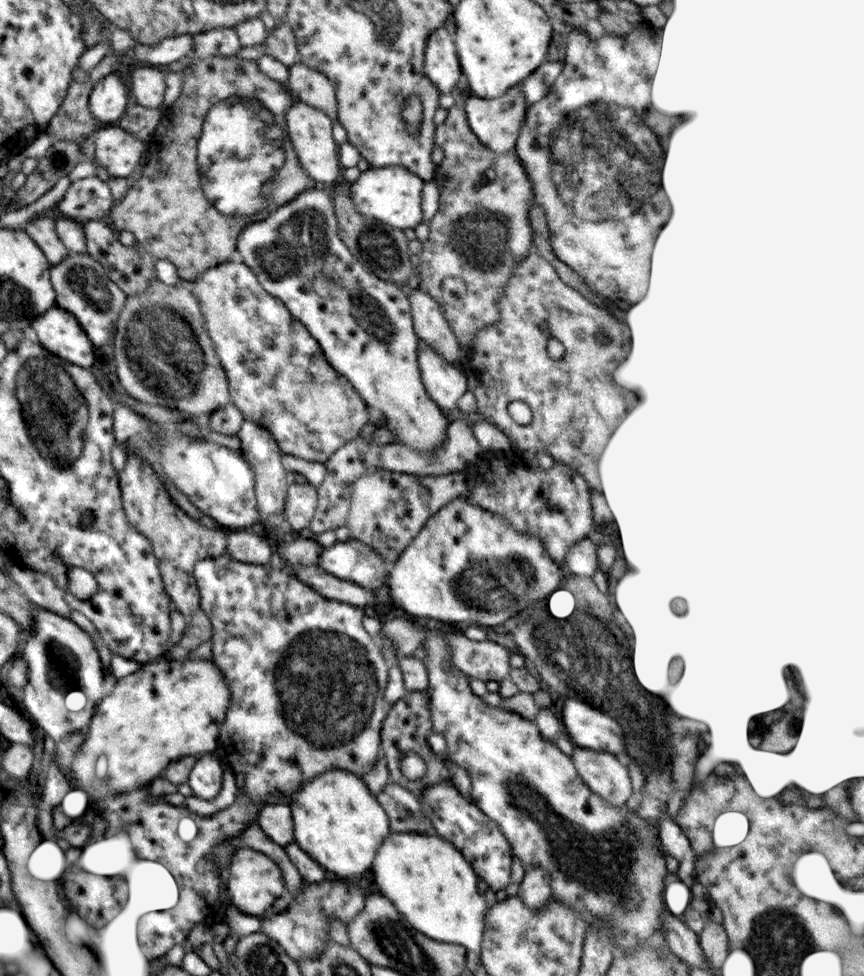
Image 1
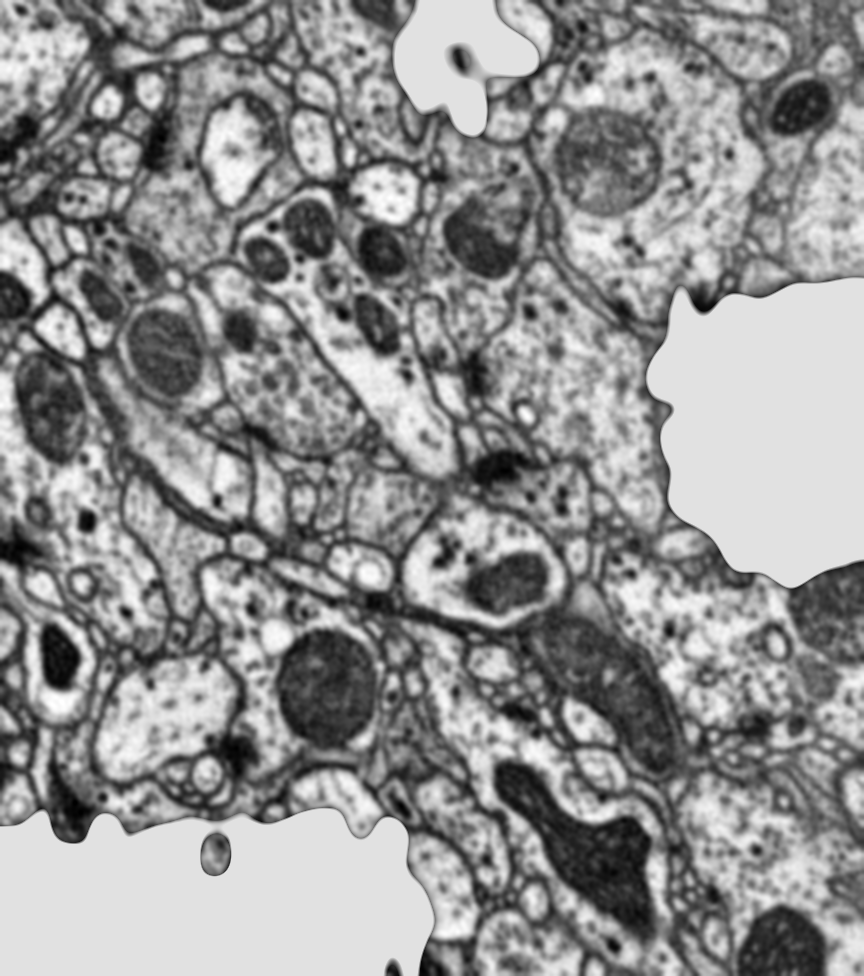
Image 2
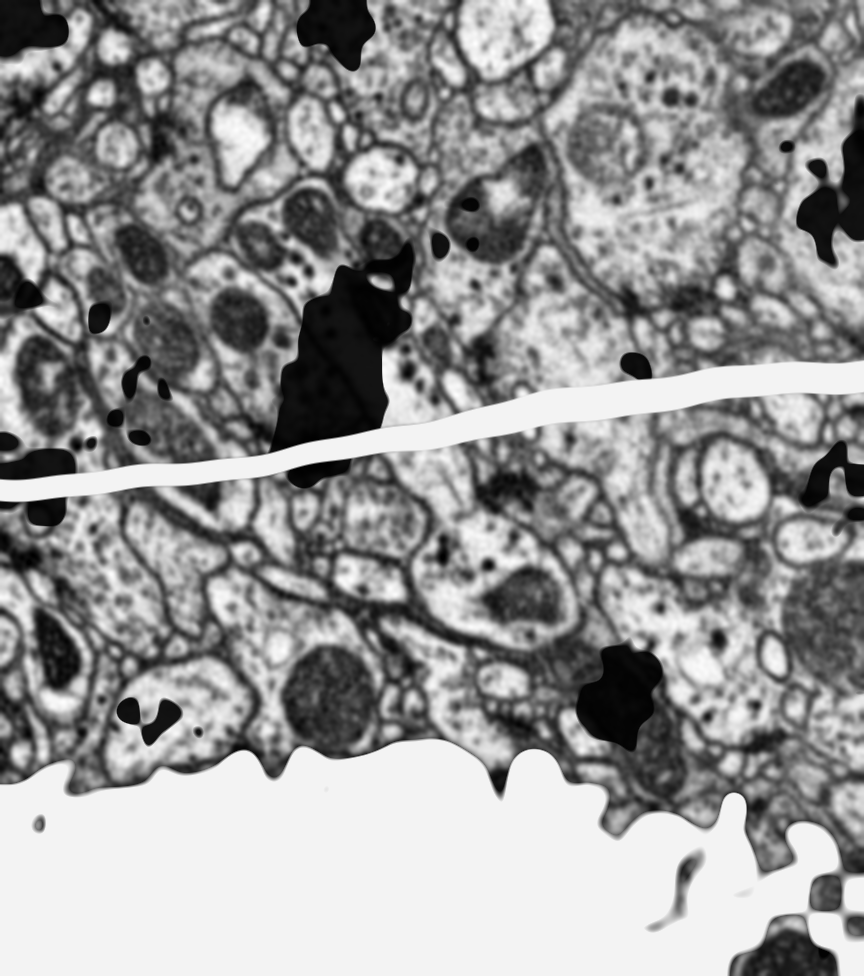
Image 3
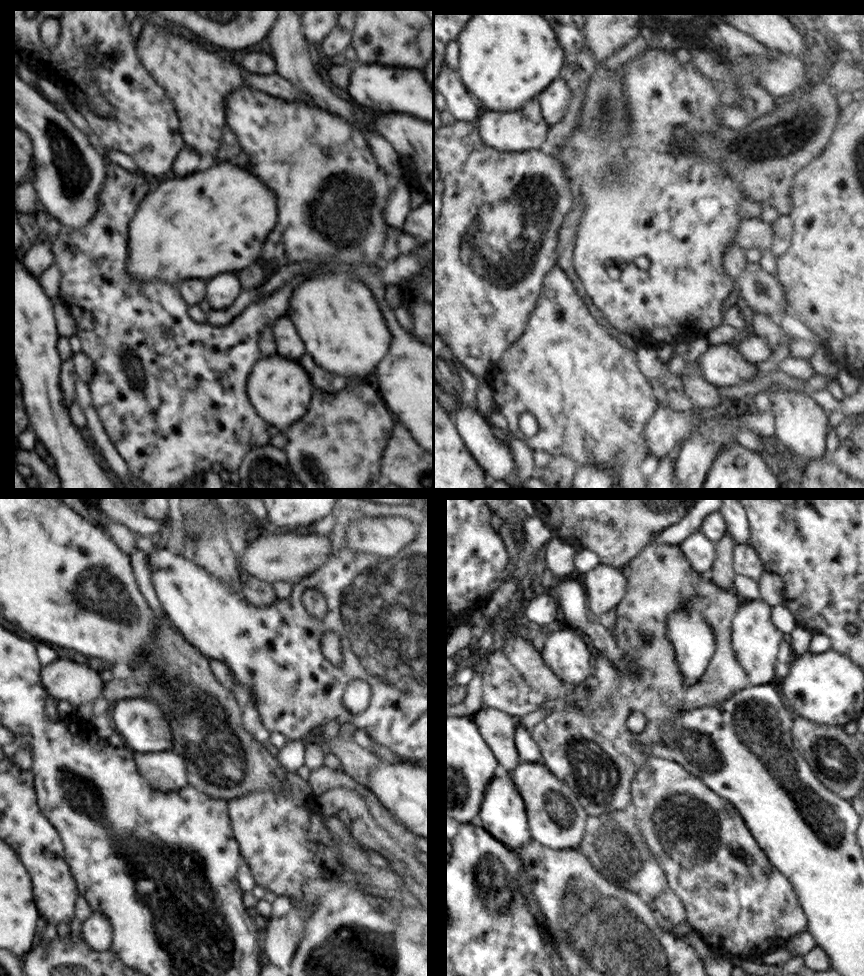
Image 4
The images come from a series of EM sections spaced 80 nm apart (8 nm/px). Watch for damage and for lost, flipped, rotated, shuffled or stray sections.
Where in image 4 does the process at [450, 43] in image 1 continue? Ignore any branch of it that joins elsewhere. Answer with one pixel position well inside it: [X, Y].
[461, 105]

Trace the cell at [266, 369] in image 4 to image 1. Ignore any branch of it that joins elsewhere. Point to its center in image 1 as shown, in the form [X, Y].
[254, 881]

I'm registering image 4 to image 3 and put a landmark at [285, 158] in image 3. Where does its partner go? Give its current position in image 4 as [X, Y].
[733, 667]

